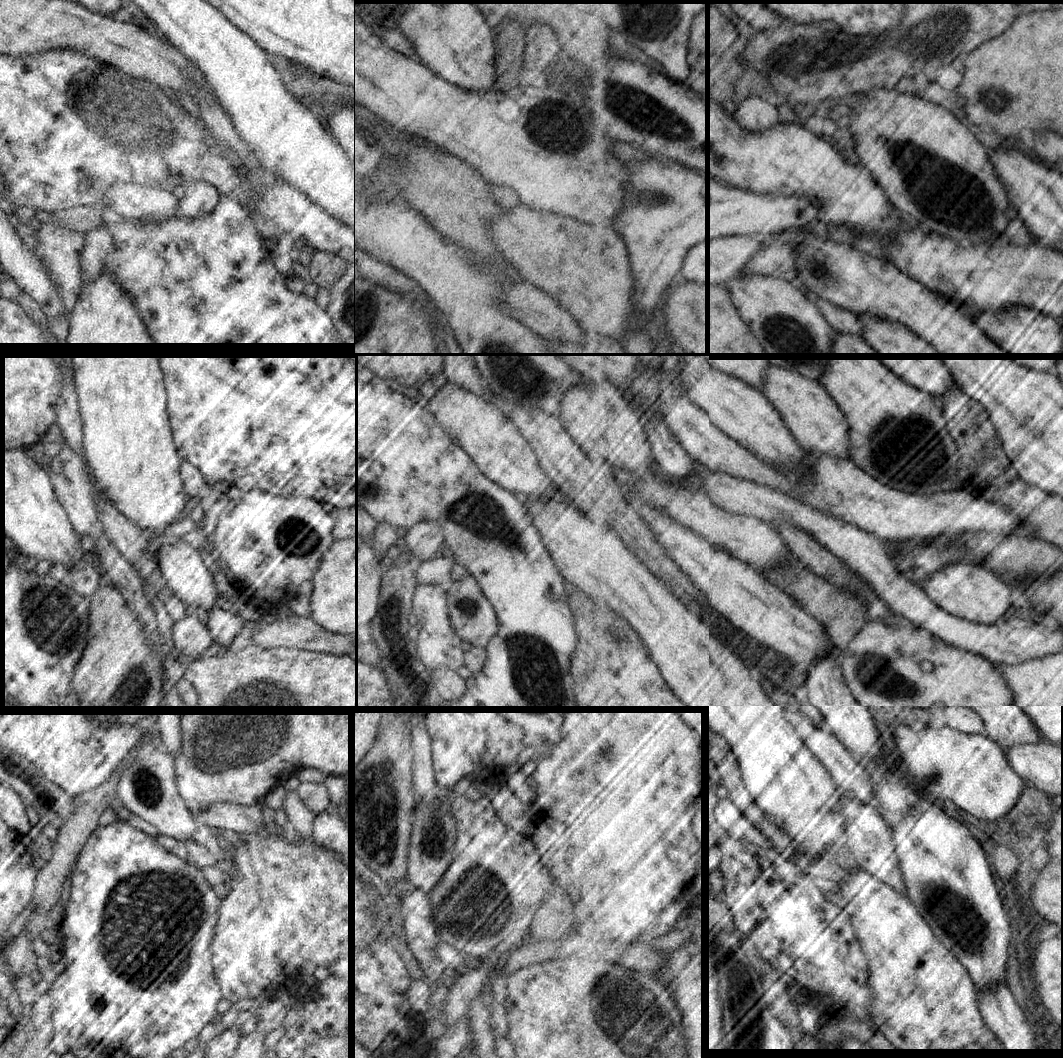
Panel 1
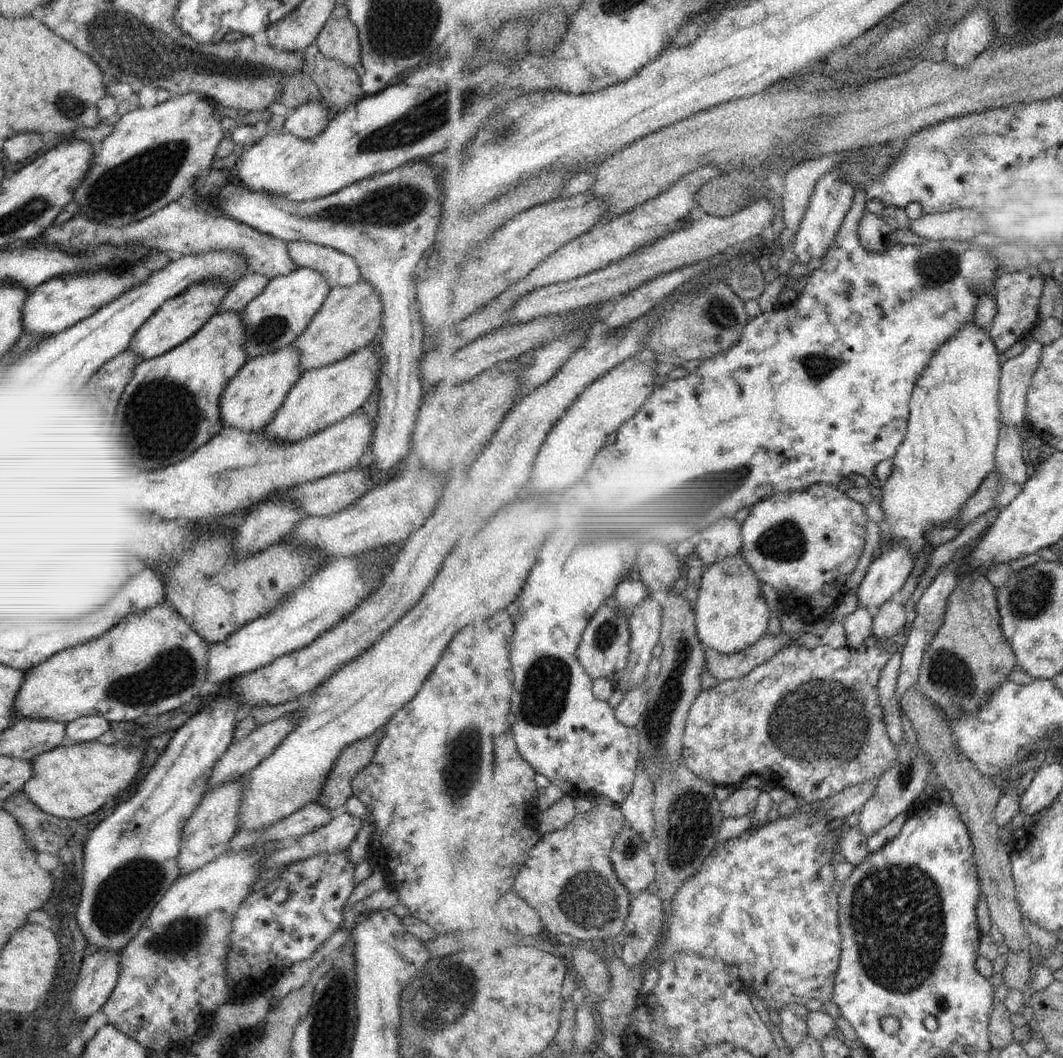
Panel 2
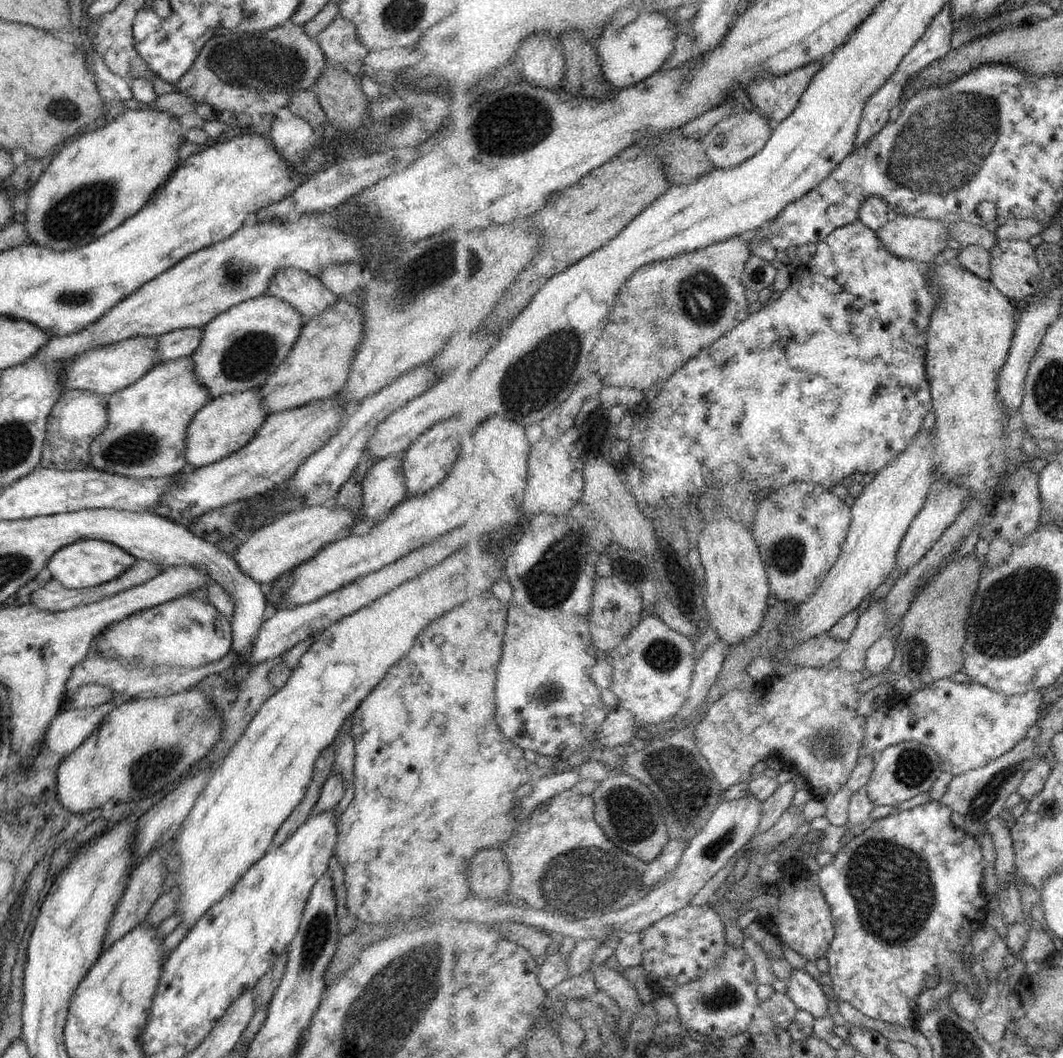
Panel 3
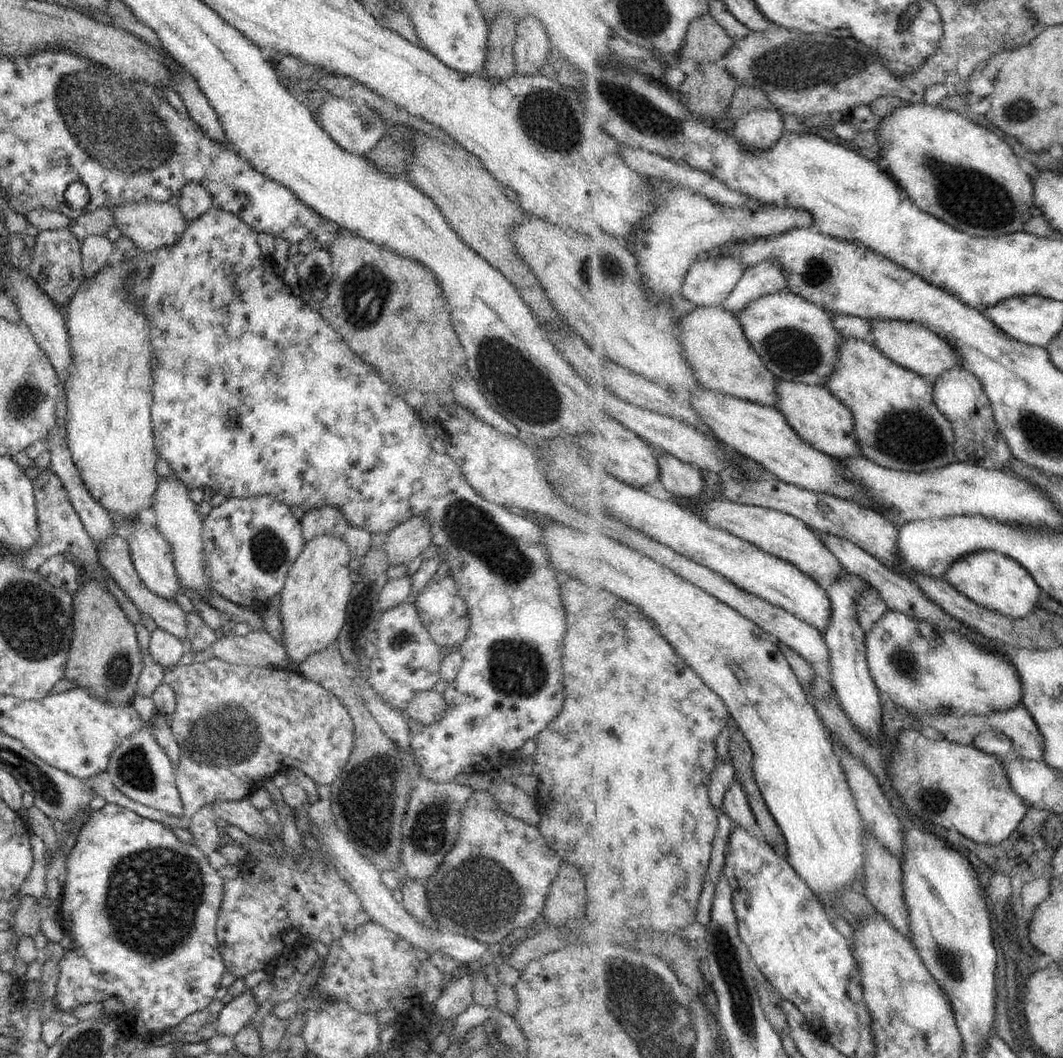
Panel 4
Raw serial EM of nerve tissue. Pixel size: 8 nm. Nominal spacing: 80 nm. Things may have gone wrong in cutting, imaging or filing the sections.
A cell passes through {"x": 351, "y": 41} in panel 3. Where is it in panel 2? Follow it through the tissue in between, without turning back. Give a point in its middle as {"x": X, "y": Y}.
{"x": 338, "y": 39}

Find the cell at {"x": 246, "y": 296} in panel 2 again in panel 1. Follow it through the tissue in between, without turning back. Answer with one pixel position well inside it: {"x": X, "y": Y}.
{"x": 844, "y": 321}

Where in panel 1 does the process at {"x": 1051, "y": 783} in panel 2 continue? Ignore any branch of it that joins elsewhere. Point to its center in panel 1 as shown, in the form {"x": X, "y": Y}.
{"x": 5, "y": 803}

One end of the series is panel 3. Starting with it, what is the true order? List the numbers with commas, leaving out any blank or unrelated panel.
3, 4, 1, 2

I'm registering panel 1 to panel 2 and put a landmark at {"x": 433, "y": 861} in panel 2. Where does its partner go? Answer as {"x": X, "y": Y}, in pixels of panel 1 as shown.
{"x": 639, "y": 870}

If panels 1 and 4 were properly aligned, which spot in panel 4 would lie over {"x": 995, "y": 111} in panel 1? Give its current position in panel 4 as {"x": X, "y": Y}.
{"x": 1025, "y": 118}

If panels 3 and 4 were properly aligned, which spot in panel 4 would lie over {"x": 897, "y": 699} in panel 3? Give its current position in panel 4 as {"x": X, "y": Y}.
{"x": 144, "y": 699}

